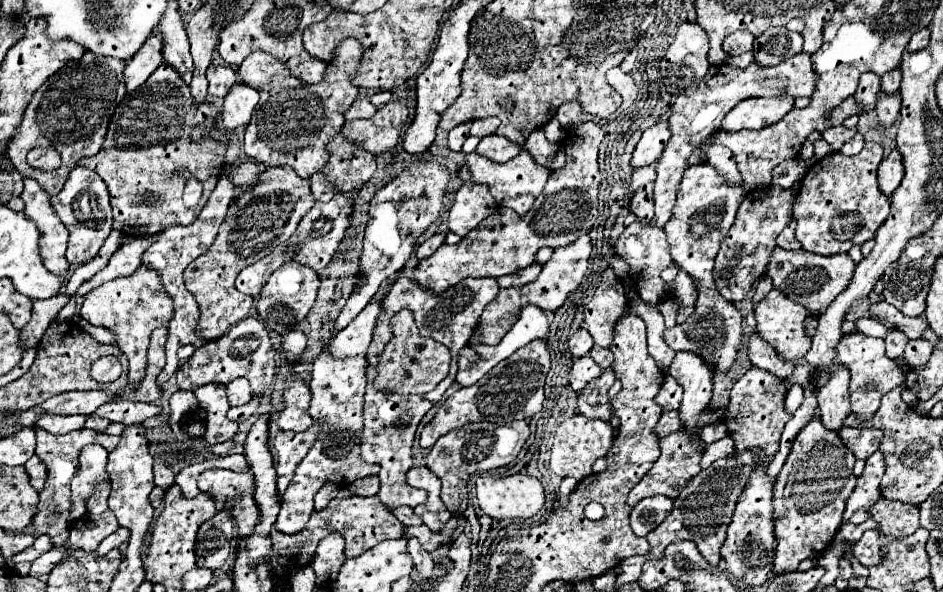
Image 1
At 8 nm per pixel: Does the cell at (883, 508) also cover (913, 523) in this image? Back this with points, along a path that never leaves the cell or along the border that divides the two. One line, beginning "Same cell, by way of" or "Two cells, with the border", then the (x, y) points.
Same cell, by way of (896, 523)

